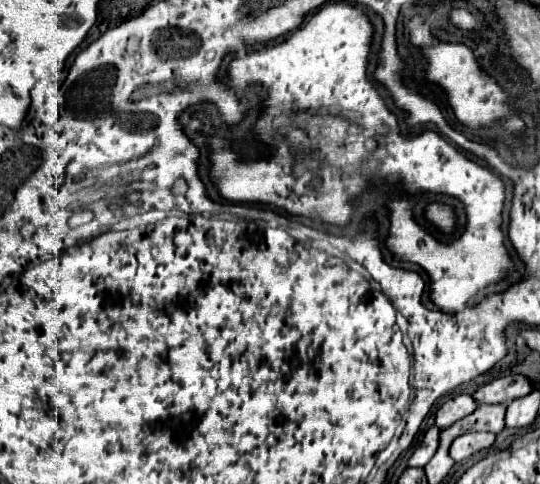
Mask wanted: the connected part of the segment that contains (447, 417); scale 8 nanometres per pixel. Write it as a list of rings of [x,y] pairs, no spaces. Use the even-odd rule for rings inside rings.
[[[467,394],[463,396],[455,396],[453,400],[447,400],[439,410],[437,410],[437,418],[435,418],[435,424],[437,428],[447,428],[451,424],[455,424],[457,420],[469,416],[473,412],[473,408],[477,408],[475,400]]]

